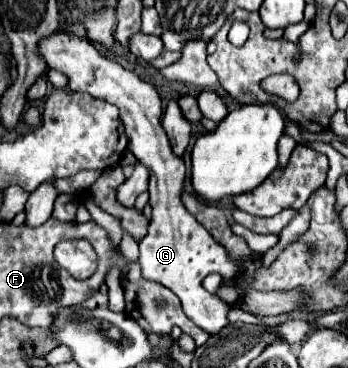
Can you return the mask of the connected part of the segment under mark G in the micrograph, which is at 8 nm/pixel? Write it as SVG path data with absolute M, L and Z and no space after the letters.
M53 34L41 42L41 56L45 58L49 68L63 72L69 78L69 88L73 92L89 92L93 98L103 98L109 104L115 104L121 112L121 120L125 124L125 132L129 138L129 150L135 154L139 162L143 162L149 172L149 194L153 216L149 224L147 236L141 240L139 250L139 266L141 274L147 280L159 282L175 292L183 304L185 314L207 334L219 334L229 322L227 312L229 306L215 294L209 294L203 288L203 278L211 272L221 276L235 276L237 262L233 262L221 244L217 244L211 234L189 214L181 202L181 190L185 180L185 164L177 158L169 146L169 138L161 126L163 104L153 84L143 82L133 70L119 66L117 62L103 58L91 40L75 36L75 34Z

